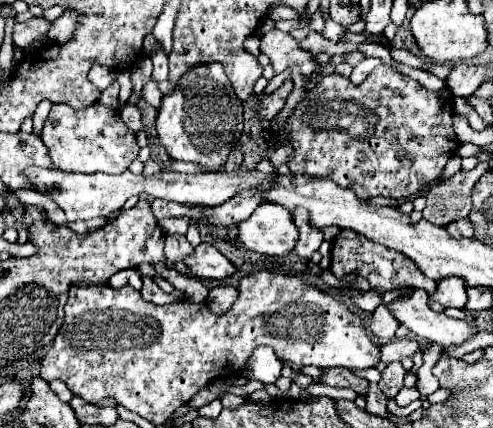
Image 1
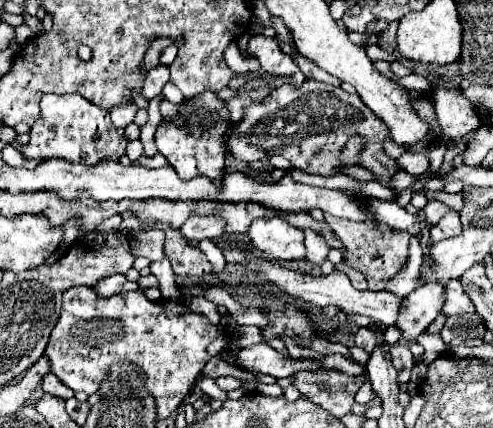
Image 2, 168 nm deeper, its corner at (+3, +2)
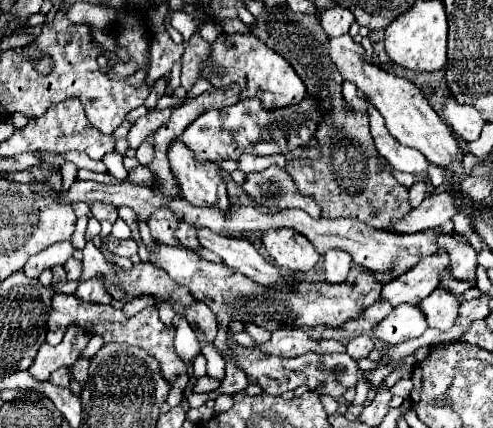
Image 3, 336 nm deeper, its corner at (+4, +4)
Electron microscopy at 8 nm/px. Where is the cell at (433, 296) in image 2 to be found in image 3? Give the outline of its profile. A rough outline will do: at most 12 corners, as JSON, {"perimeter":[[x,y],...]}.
{"perimeter":[[399,305],[375,325],[387,345],[417,339],[427,329],[417,305]]}

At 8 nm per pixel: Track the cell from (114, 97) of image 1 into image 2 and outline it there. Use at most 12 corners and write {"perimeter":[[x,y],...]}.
{"perimeter":[[118,105],[110,109],[116,127],[128,127],[134,121],[138,107]]}

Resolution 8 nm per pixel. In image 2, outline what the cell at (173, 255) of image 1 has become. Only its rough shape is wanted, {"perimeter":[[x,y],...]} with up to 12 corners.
{"perimeter":[[138,231],[132,253],[160,261],[164,231]]}

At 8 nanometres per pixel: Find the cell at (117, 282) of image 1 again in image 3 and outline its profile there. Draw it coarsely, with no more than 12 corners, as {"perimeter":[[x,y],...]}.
{"perimeter":[[91,277],[77,287],[75,297],[85,303],[113,301],[101,277]]}

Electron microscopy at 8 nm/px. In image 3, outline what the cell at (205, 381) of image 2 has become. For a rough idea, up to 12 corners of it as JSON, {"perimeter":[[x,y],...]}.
{"perimeter":[[175,315],[175,352],[194,376],[199,342],[185,317]]}

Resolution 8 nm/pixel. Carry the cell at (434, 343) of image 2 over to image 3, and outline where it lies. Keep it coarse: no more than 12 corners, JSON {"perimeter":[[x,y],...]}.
{"perimeter":[[437,287],[419,303],[429,327],[447,331],[461,301]]}

